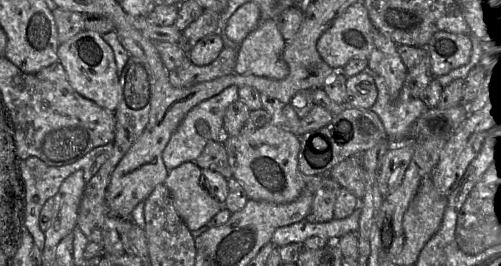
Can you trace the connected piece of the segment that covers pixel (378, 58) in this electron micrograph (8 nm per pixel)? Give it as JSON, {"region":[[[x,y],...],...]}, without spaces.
{"region":[[[376,28],[368,67],[383,77],[391,99],[396,100],[403,89],[408,70],[397,52],[397,45]]]}

